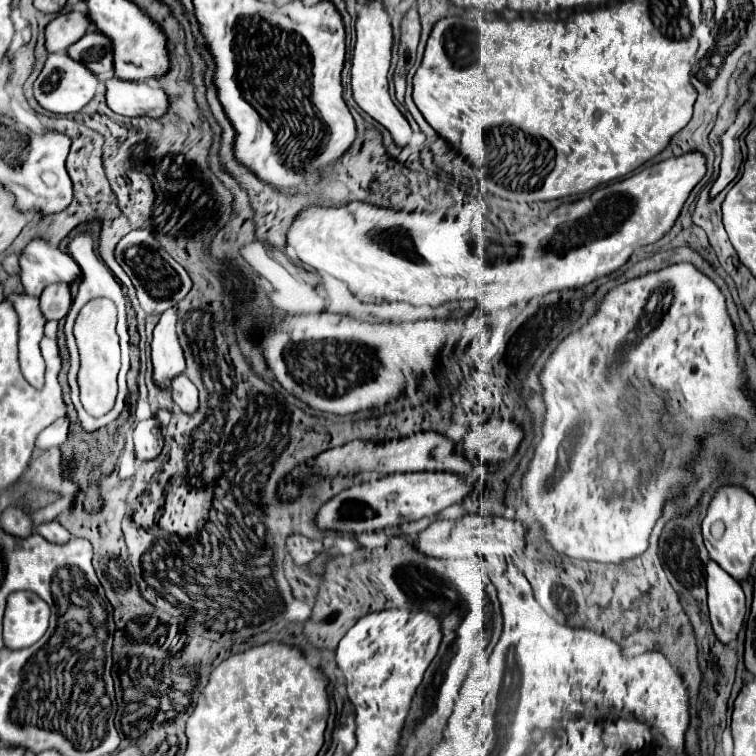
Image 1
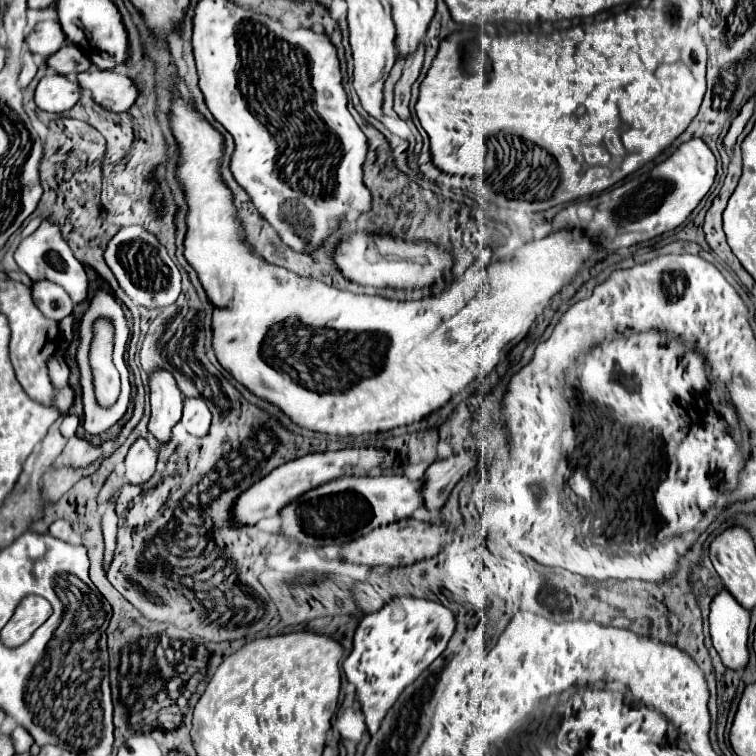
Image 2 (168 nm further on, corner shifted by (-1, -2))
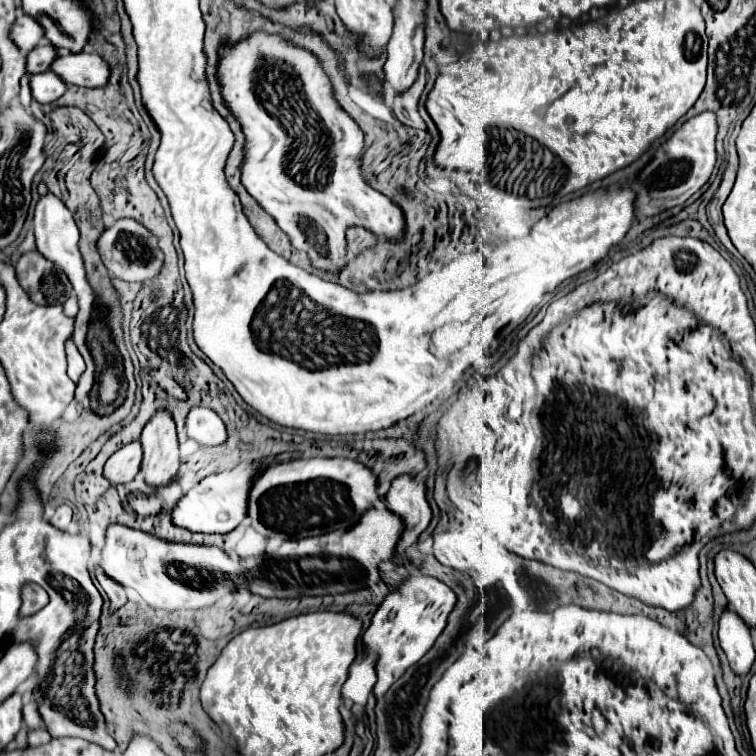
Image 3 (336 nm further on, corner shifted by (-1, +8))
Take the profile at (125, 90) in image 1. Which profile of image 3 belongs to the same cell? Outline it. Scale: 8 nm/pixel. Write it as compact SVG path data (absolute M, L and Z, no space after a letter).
M82 49L82 53L60 51L52 61L50 71L54 71L66 85L82 87L102 87L110 75L108 63L90 49Z

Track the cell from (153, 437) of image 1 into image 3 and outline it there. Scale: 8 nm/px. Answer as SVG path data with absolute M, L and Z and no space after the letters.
M138 441L124 445L122 449L118 449L104 465L104 477L112 483L112 485L120 485L120 483L128 483L136 477L136 473L140 471L140 463L142 463L142 447Z

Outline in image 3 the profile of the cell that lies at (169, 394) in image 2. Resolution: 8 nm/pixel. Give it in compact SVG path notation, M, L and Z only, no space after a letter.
M158 411L142 431L140 437L144 459L142 475L152 487L166 487L176 479L180 467L176 425L168 411Z

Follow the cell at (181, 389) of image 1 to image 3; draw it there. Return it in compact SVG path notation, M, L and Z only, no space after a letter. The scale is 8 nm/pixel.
M194 407L186 419L186 429L202 445L222 445L228 439L222 419L208 407Z

